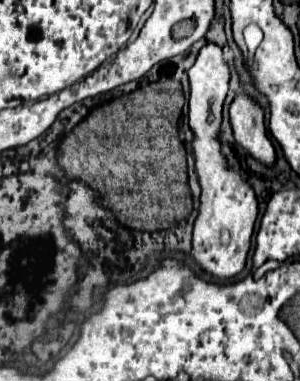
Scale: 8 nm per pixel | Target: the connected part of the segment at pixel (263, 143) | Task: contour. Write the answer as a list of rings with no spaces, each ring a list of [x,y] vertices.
[[[238,92],[230,106],[230,122],[234,128],[234,138],[242,148],[246,148],[256,160],[274,164],[276,152],[266,134],[264,110],[256,98],[246,92]]]

